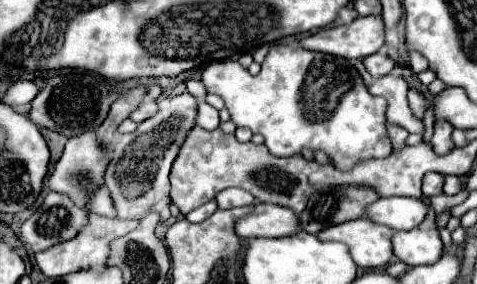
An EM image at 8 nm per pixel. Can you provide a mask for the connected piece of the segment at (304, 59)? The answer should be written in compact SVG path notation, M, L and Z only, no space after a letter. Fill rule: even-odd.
M272 44L266 60L262 62L260 74L252 76L236 60L220 60L204 68L202 82L210 94L222 96L236 126L246 126L252 132L264 136L264 144L274 156L296 156L304 148L322 150L338 170L348 172L358 162L386 158L392 154L390 138L386 132L386 100L372 96L366 90L358 70L344 58L308 52L300 46Z

